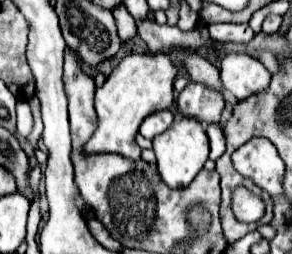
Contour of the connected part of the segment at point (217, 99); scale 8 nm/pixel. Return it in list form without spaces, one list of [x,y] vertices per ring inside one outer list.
[[[190,82],[178,96],[178,114],[186,118],[194,118],[206,124],[218,124],[224,110],[224,102],[220,94],[206,86],[198,86]]]

